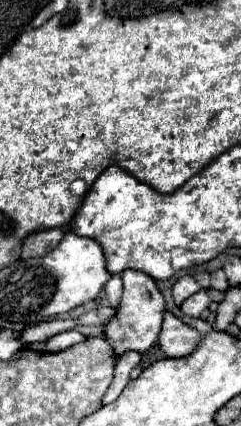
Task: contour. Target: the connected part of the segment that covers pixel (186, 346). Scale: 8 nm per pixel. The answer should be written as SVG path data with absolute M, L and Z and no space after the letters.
M165 311L163 315L163 327L159 333L159 341L157 345L161 347L161 351L169 357L187 357L191 355L191 351L197 349L201 341L201 335L185 325L181 319L177 319L173 313Z

